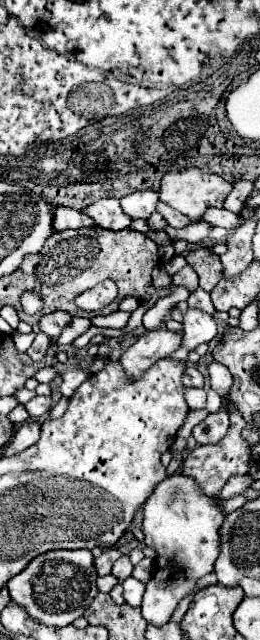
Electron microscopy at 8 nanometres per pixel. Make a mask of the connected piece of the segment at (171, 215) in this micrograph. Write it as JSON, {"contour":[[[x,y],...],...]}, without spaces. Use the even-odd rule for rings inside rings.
{"contour":[[[159,201],[159,203],[157,203],[157,213],[161,213],[161,215],[163,215],[163,219],[167,221],[167,225],[171,225],[171,227],[181,229],[181,227],[189,225],[189,219],[185,219],[185,215],[181,215],[179,211],[175,211],[173,207],[169,207],[169,205],[167,205],[167,203],[163,203],[163,201]]]}

